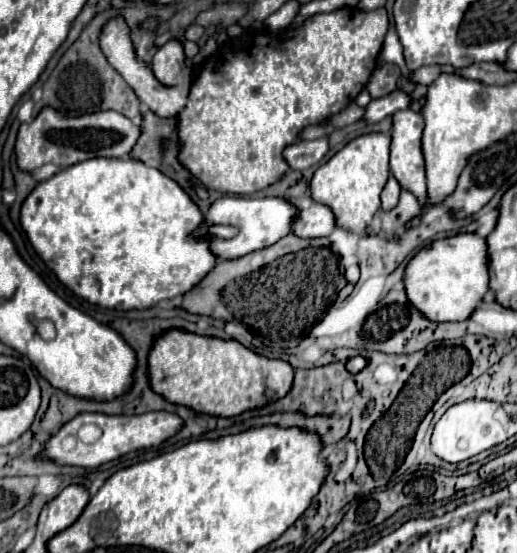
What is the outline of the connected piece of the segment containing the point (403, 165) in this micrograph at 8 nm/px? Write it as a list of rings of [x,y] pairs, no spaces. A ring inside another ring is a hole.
[[[407,108],[393,114],[391,172],[403,190],[409,190],[421,204],[425,204],[429,196],[427,196],[427,176],[421,150],[421,136],[423,136],[423,116],[419,112]]]

